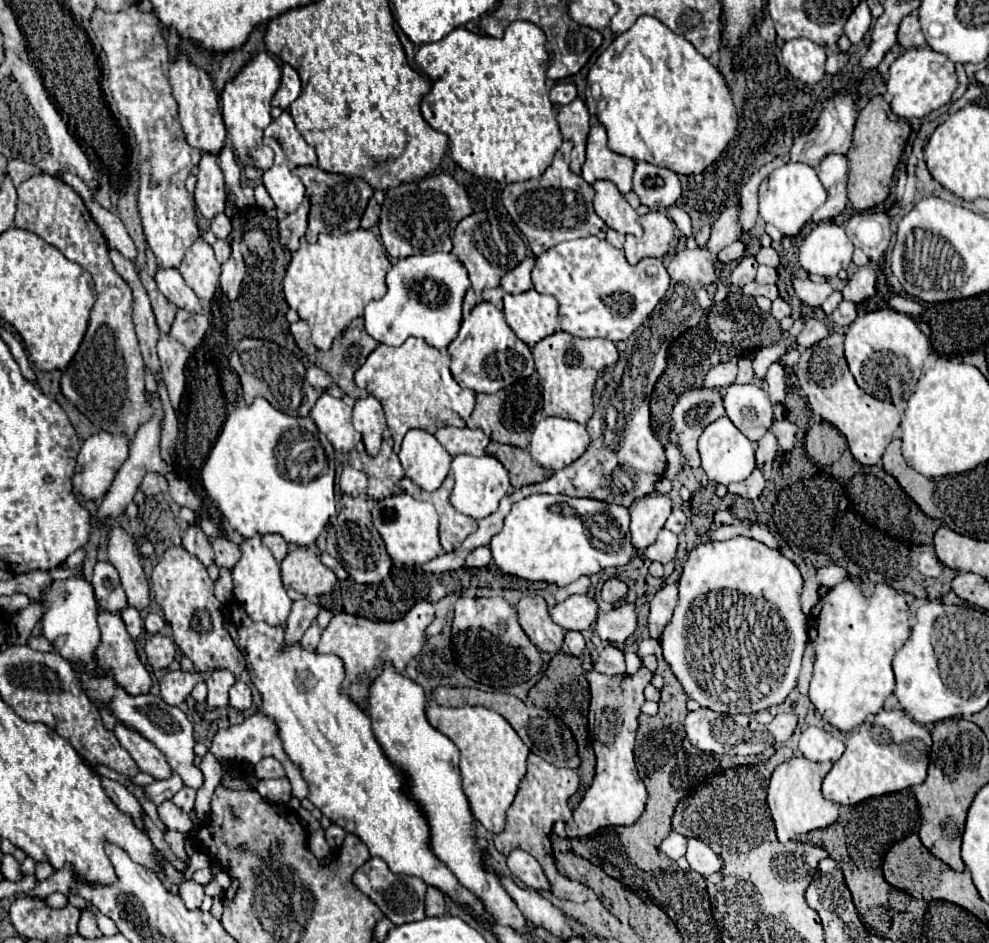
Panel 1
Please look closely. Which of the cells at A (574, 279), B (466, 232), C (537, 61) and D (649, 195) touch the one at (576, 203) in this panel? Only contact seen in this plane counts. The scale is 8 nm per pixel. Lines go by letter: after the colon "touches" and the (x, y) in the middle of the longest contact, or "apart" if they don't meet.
A: touches (565, 240)
B: touches (521, 235)
C: touches (537, 176)
D: apart

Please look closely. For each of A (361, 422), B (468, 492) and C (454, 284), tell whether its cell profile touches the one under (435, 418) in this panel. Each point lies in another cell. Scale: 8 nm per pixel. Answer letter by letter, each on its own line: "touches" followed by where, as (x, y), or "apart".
A: touches (382, 408)
B: apart
C: touches (413, 336)

